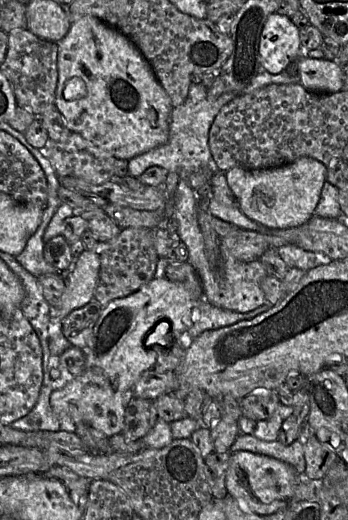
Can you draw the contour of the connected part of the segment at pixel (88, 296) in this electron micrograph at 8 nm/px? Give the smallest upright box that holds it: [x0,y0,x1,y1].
[51,249,99,321]

